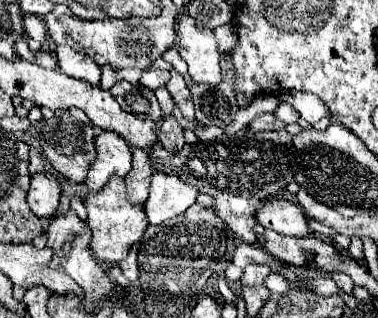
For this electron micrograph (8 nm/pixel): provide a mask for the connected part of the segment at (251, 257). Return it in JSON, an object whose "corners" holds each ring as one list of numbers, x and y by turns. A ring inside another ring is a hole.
{"corners":[[241,243,237,249,235,249,235,253,233,253,233,257,231,257,231,263,235,263,237,267,245,267,245,265,249,265,249,263,267,263,275,273,279,273,279,267,283,267,285,263,281,263,281,261,277,261,277,259,273,259,269,253,265,253,261,247,257,247,257,245,247,245,247,243]]}

